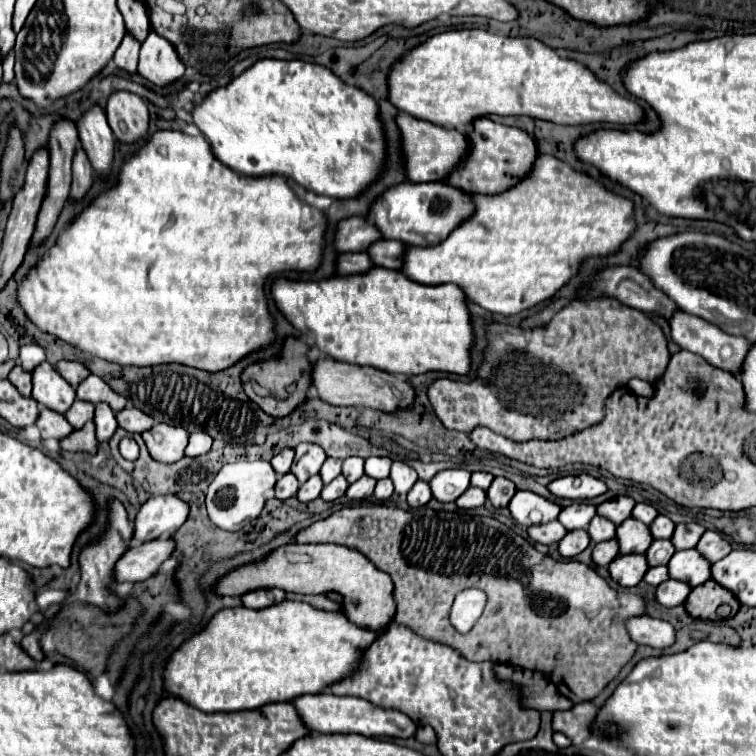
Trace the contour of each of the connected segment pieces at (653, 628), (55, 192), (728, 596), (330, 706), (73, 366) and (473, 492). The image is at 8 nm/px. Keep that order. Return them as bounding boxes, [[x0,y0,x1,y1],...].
[[626,617,676,649],[30,121,78,247],[686,581,740,621],[292,693,416,739],[56,361,90,387],[456,487,486,509]]

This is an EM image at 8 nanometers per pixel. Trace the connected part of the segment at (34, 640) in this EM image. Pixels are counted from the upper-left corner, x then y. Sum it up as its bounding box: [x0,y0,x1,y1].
[22,631,44,661]

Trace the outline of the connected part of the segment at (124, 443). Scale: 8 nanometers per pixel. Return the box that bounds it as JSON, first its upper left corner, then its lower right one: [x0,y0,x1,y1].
[118,437,138,461]

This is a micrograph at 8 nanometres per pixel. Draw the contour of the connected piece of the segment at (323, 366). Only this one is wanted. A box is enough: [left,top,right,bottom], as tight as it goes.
[314,357,416,413]

